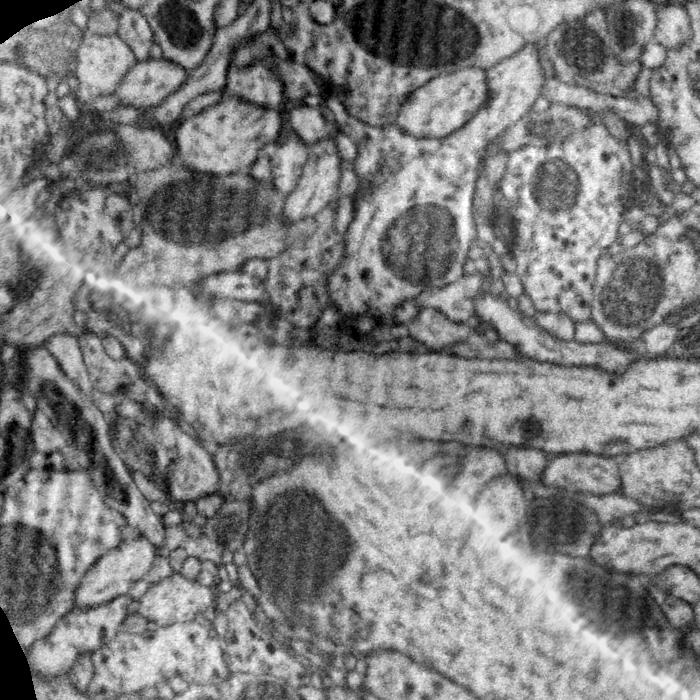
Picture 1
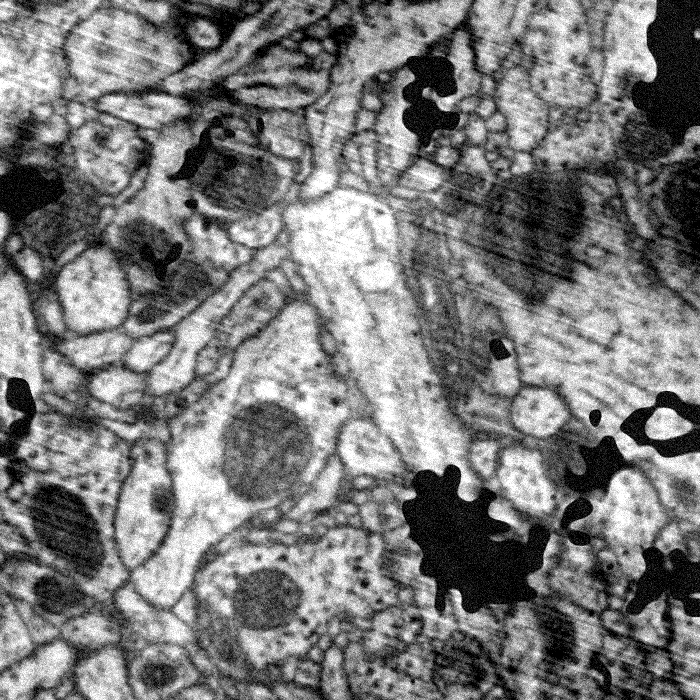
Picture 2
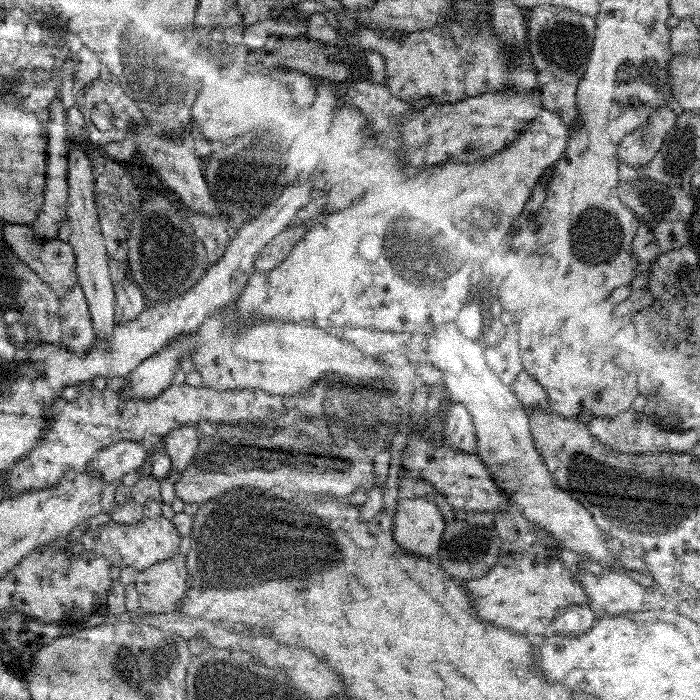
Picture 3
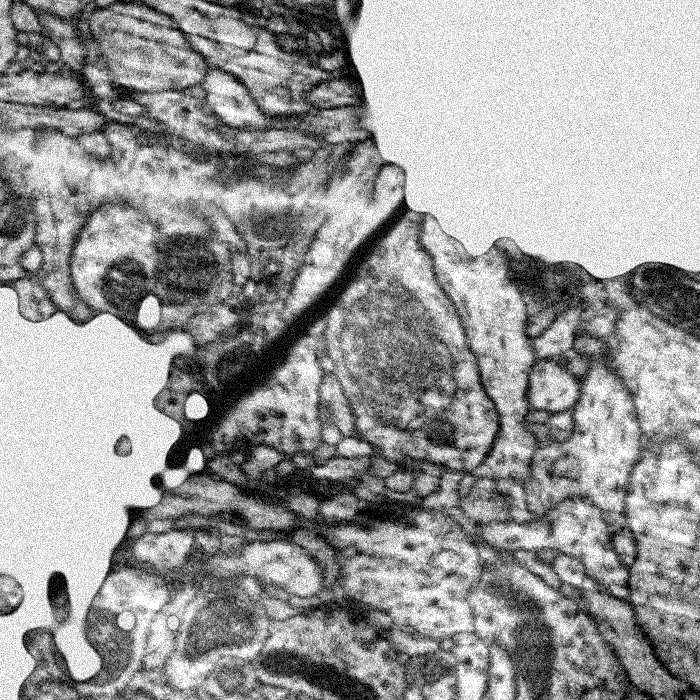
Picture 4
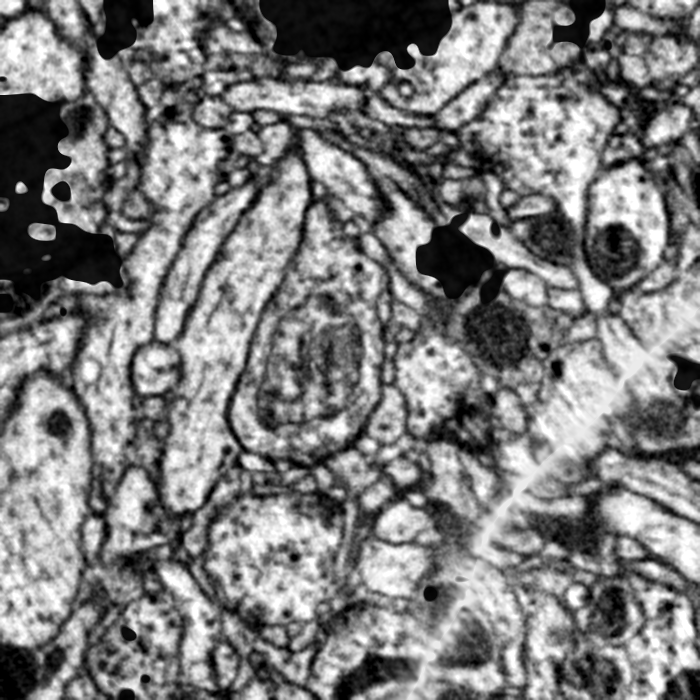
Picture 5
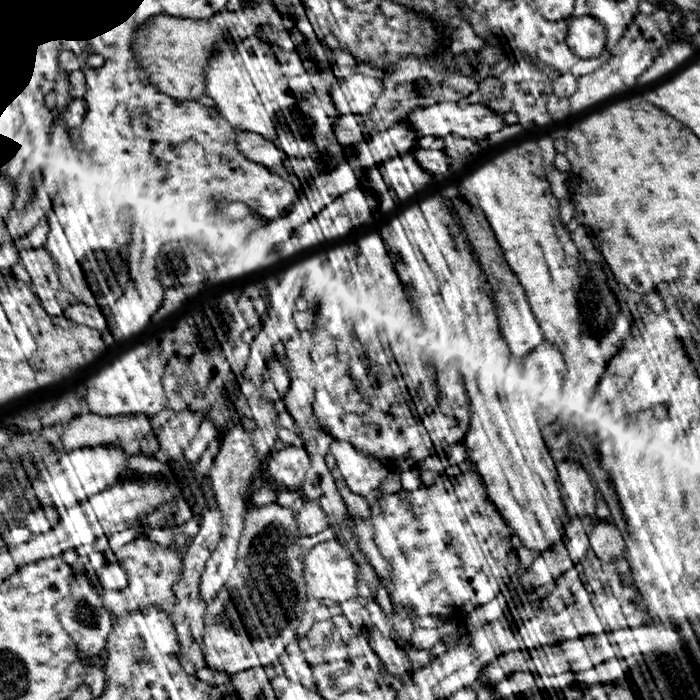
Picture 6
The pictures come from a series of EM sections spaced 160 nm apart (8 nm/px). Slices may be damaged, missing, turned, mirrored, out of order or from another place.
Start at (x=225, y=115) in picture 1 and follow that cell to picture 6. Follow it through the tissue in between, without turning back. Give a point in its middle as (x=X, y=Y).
(x=89, y=230)

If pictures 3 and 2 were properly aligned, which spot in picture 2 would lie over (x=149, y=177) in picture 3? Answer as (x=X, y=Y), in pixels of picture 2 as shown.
(x=161, y=180)

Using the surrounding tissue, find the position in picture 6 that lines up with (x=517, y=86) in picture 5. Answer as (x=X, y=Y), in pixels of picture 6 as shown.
(x=187, y=105)

